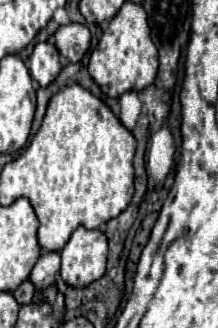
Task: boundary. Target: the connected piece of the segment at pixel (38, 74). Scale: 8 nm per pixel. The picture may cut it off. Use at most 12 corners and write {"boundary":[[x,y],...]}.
{"boundary":[[51,40],[29,56],[31,78],[41,88],[61,72],[59,52]]}

